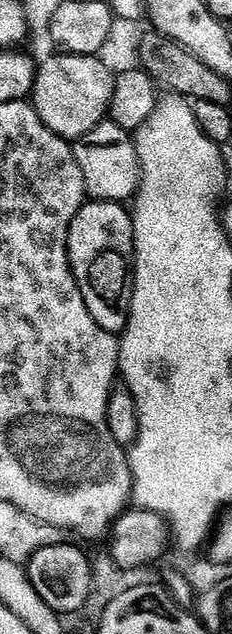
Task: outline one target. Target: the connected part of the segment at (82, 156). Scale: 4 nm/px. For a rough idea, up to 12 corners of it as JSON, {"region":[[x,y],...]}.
{"region":[[103,120],[73,141],[91,201],[133,201],[134,136]]}

